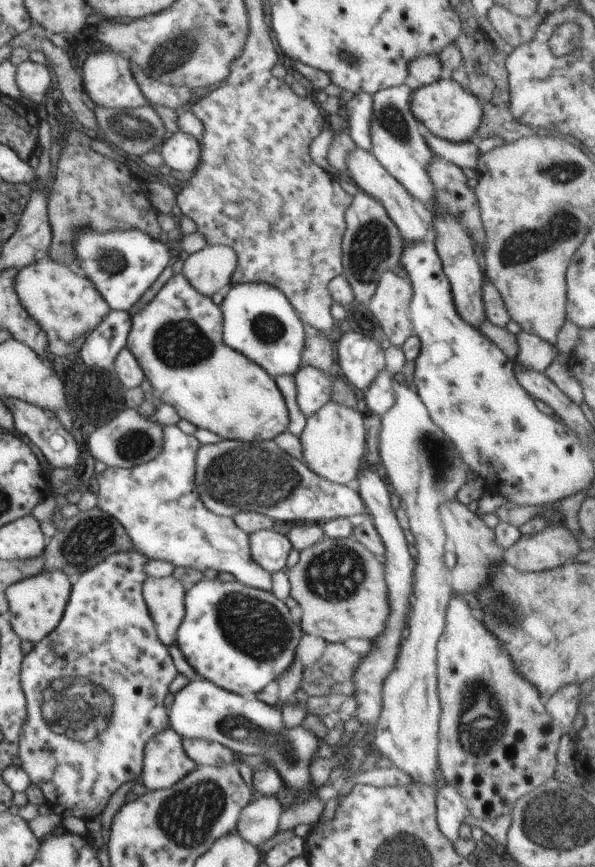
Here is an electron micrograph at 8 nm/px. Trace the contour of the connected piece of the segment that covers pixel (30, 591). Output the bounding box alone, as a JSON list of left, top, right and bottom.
[5,570,73,643]

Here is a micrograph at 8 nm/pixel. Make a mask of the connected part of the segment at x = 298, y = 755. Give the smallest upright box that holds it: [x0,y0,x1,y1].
[168,678,338,803]

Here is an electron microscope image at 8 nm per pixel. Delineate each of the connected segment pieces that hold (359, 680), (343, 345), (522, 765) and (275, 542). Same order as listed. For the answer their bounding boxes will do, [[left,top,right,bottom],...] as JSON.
[[353,468,415,728],[338,330,385,392],[437,594,563,820],[248,529,293,574]]

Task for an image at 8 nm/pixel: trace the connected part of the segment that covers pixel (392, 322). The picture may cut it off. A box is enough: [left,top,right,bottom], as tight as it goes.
[367,271,415,347]

